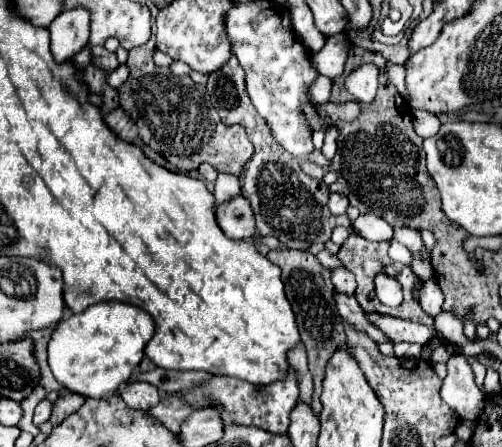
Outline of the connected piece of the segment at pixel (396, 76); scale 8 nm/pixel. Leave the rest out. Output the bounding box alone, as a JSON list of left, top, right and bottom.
[384,62,406,98]

